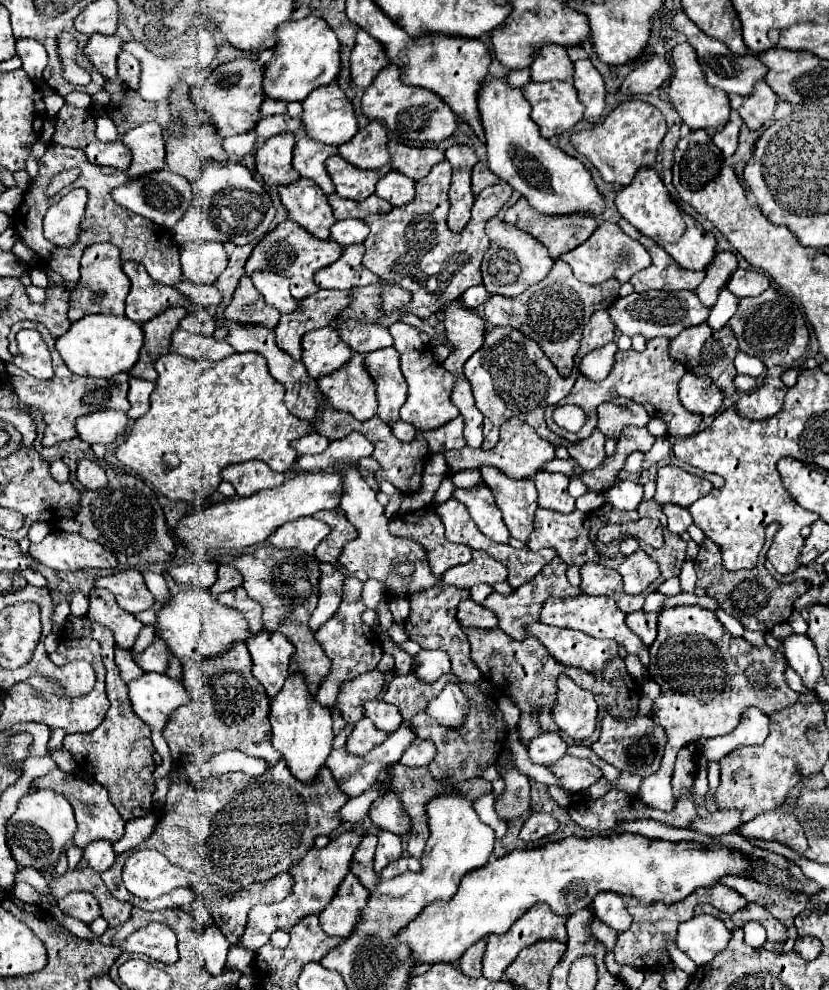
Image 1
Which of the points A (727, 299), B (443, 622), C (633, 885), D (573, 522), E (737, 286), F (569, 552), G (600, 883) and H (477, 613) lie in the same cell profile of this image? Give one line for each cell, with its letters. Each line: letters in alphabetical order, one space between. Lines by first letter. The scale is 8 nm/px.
A
B
C G
D F
E
H

